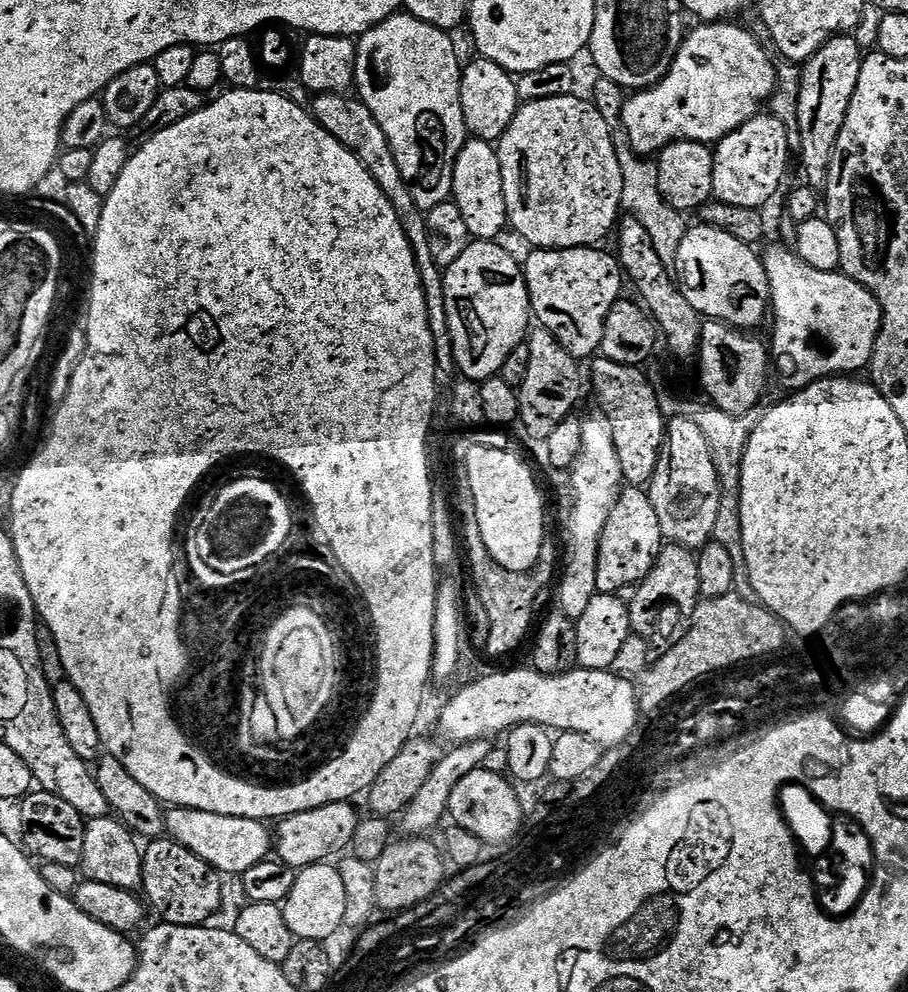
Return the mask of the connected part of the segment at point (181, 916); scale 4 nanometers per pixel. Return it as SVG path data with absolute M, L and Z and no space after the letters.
M156 838L149 844L152 845L143 849L142 892L151 911L153 908L165 924L207 925L224 900L221 874L176 840Z

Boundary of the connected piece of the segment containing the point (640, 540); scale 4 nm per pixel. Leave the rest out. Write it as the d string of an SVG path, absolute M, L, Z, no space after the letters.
M625 487L602 530L597 558L597 593L620 594L623 588L631 589L644 580L654 566L663 540L658 514L654 514L647 491L644 488Z

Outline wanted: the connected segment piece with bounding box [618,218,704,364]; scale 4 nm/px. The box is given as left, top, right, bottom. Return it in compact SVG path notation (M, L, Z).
M631 218L625 219L623 223L619 225L618 233L619 232L620 240L624 245L621 246L620 252L618 251L618 259L627 271L628 268L632 271L634 279L648 279L648 284L644 284L640 288L641 297L639 296L639 299L643 301L652 319L655 320L659 335L663 337L663 339L664 336L668 339L669 350L672 351L682 363L688 364L691 360L693 363L700 355L700 335L702 334L702 326L704 325L704 320L700 312L694 310L690 306L690 302L686 302L683 292L681 292L679 287L674 283L669 269L664 267L663 262L658 258L658 254L652 247L643 246L644 248L632 249L631 246L628 245L636 244L639 240L641 240L641 242L647 241L648 235L642 226L642 222Z

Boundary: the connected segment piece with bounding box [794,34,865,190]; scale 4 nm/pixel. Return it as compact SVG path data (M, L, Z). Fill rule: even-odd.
M845 34L843 36L835 36L830 38L824 43L822 47L818 50L818 54L814 54L809 60L803 65L802 71L804 73L800 76L800 93L796 96L796 128L794 124L794 132L800 135L800 168L804 171L804 176L806 179L807 187L815 188L817 190L823 189L827 182L828 171L831 166L832 152L835 150L836 143L838 142L839 135L842 131L843 122L846 120L847 110L850 109L851 99L854 97L854 92L858 88L859 75L862 72L862 66L865 58L865 53L860 52L860 44L856 41L857 37L852 34Z

